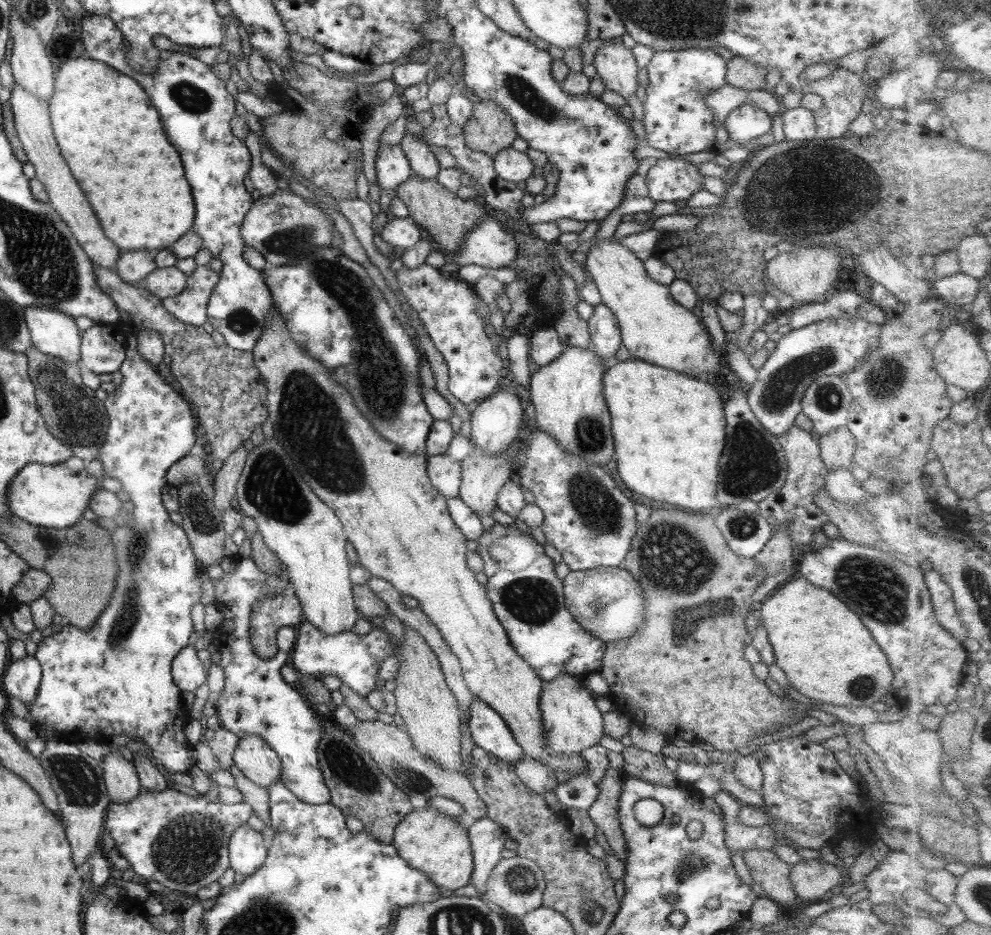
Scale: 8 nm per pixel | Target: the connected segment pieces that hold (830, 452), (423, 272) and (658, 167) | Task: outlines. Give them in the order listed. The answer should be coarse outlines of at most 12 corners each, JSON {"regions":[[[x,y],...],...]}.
{"regions":[[[840,426],[816,438],[826,470],[853,465],[854,438]],[[428,264],[395,272],[461,404],[497,391],[501,354],[472,286]],[[656,160],[647,174],[647,197],[686,201],[702,190],[693,164]]]}

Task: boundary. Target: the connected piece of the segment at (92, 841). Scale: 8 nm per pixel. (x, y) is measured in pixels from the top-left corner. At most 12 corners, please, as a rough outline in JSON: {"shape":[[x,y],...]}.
{"shape":[[55,736],[36,757],[55,791],[73,865],[100,847],[100,762]]}

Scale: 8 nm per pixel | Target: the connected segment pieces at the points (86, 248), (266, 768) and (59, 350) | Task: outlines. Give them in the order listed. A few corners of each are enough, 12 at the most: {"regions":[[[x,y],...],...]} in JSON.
{"regions":[[[15,82],[16,136],[47,203],[93,265],[114,271],[103,236],[59,156],[48,103]],[[259,736],[238,740],[232,764],[253,784],[280,778],[280,760]],[[23,307],[31,345],[79,363],[81,331],[51,307]]]}

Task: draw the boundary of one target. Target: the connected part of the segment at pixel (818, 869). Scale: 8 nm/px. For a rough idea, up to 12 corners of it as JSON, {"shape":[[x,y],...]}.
{"shape":[[819,859],[790,865],[803,904],[826,899],[843,869]]}

